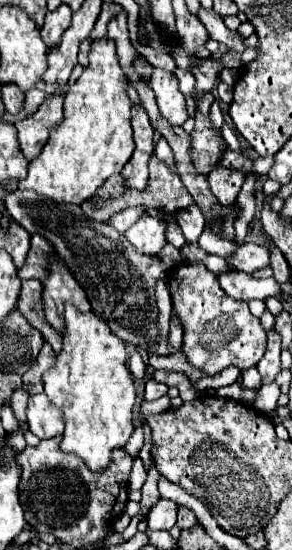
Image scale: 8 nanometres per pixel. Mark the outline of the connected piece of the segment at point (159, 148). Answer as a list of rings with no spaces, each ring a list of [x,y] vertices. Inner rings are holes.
[[[160,137],[160,141],[156,141],[156,157],[162,159],[166,165],[172,165],[174,163],[172,149],[170,149],[170,145],[164,143],[164,137]]]

